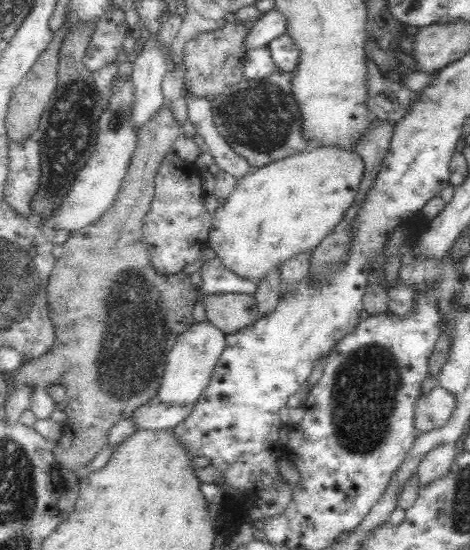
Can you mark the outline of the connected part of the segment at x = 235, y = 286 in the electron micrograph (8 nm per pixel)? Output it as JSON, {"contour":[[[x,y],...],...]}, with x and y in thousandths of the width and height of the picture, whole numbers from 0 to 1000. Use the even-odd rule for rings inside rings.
{"contour":[[[462,467],[436,475],[423,487],[423,498],[428,500],[423,533],[430,536],[509,531],[540,538],[549,520],[547,515],[504,505],[491,496],[491,491],[474,485],[470,473]]]}

